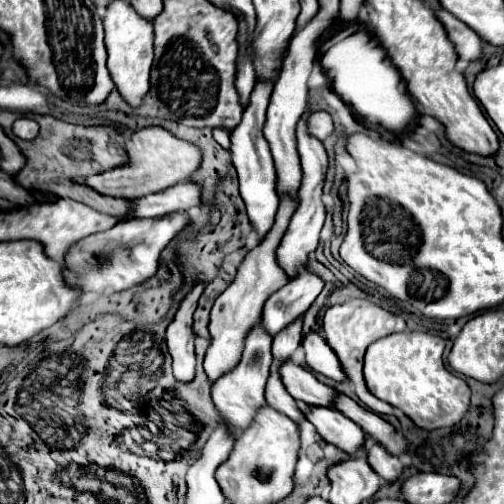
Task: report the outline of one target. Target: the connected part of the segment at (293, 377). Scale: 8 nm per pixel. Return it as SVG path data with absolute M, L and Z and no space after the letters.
M290 359L280 365L278 373L280 373L280 379L282 379L286 391L296 401L304 401L308 405L318 405L318 407L332 407L334 389L320 383L308 369L296 365Z

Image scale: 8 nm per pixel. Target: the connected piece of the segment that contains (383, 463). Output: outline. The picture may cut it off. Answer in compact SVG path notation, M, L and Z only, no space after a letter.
M380 443L370 445L368 463L384 481L396 481L402 473L402 463L398 461L398 457L386 453L386 449Z

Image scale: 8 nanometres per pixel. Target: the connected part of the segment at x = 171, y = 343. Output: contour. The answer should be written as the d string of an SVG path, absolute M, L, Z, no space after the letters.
M196 281L192 291L184 297L184 301L178 305L178 311L174 315L174 321L166 329L166 343L170 349L170 355L174 359L174 375L180 381L190 381L194 377L194 333L192 333L192 313L196 309L198 297L202 295L206 283Z

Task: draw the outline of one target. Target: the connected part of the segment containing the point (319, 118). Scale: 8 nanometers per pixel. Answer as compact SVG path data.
M318 111L318 113L312 113L308 115L308 133L318 139L318 141L324 141L330 133L332 133L334 125L332 125L332 117L324 111Z

